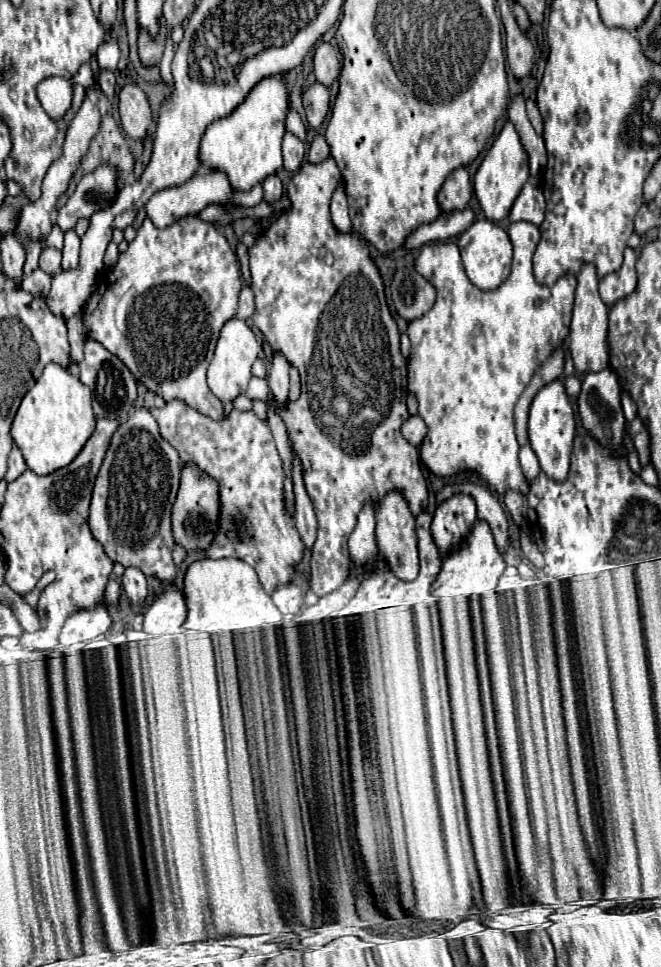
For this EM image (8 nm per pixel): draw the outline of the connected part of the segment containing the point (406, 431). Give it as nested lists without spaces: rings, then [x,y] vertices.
[[[410,416],[404,424],[402,424],[402,436],[412,444],[412,446],[420,446],[424,436],[426,436],[426,424],[420,416]]]

